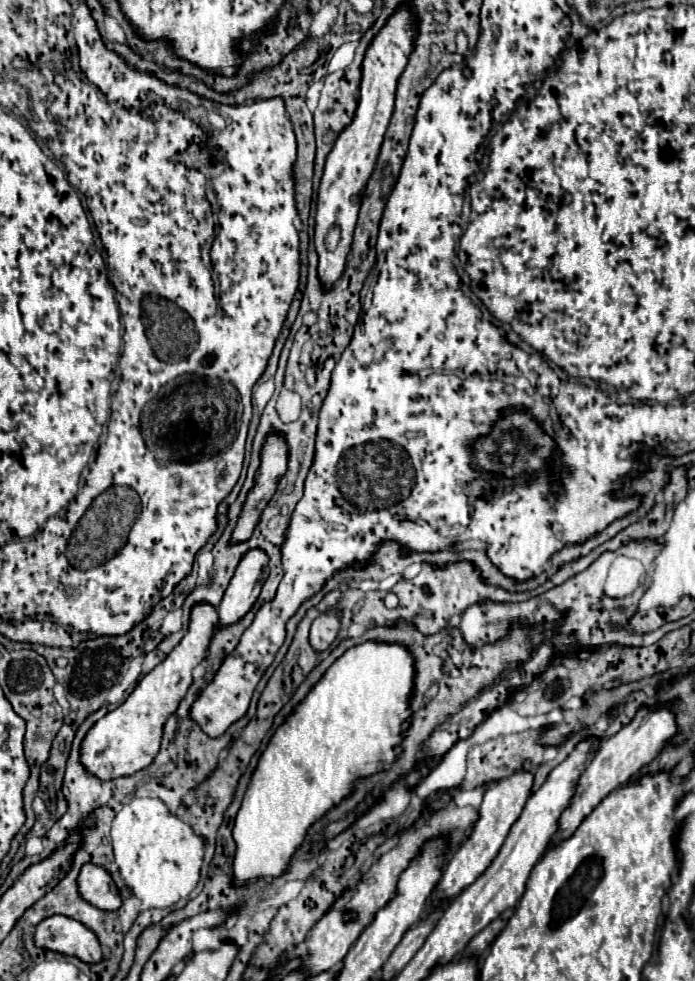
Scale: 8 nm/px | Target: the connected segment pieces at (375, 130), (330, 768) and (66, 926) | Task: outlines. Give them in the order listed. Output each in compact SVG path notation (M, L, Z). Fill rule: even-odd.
M400 7L390 17L390 21L384 25L384 29L374 37L374 41L370 43L370 47L364 55L360 97L358 97L358 107L356 107L354 119L338 135L332 151L326 157L326 167L324 167L324 175L322 175L322 183L320 183L320 191L318 191L316 233L314 233L314 243L316 243L318 257L320 257L318 275L326 287L336 283L344 271L346 257L350 253L350 239L352 239L358 209L360 209L360 199L362 199L366 181L368 181L368 177L376 165L382 137L384 137L388 121L392 117L392 111L394 111L396 81L406 67L414 37L416 37L414 15L408 11L408 7ZM332 227L340 229L340 243L334 251L328 251L326 237L328 237Z
M364 643L358 645L350 651L346 651L324 675L322 679L314 685L314 689L306 695L306 699L294 709L294 713L284 721L284 725L274 733L274 737L270 739L266 751L260 757L260 763L252 775L252 781L248 785L248 791L244 795L242 807L236 815L236 825L234 825L234 841L236 841L236 857L234 857L234 877L238 885L256 881L258 877L278 877L288 869L288 861L292 857L292 853L296 851L296 847L304 841L306 829L320 819L330 807L338 805L338 801L342 801L342 797L350 795L350 789L354 789L354 781L358 781L358 777L366 777L370 773L376 773L378 769L382 769L382 765L390 765L390 761L394 761L394 753L398 753L398 737L402 737L402 729L406 727L406 721L410 719L410 705L408 705L408 697L412 693L412 679L414 679L414 659L408 653L406 647L402 645L388 645L388 643Z
M54 915L36 927L34 941L38 947L78 957L84 963L100 963L104 959L98 937L80 921Z

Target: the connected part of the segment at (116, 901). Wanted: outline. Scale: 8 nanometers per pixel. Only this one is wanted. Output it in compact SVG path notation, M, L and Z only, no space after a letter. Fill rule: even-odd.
M86 863L78 875L78 889L82 897L104 911L116 911L122 905L120 893L116 883L112 881L110 873L94 863Z

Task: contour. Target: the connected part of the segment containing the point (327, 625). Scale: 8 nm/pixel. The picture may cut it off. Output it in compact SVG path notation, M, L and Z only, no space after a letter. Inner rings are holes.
M326 611L320 617L316 617L310 629L310 645L314 647L314 651L318 653L326 651L336 641L338 629L340 629L340 621L336 611Z

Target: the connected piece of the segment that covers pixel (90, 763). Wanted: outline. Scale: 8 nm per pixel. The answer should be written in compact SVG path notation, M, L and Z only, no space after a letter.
M196 605L190 615L190 627L180 645L160 665L156 665L148 675L144 675L132 695L118 709L104 715L90 729L90 733L82 741L80 753L80 761L90 773L102 779L128 777L154 761L160 749L164 723L178 709L188 687L192 685L192 669L206 657L210 639L216 629L216 621L218 615L212 605Z

